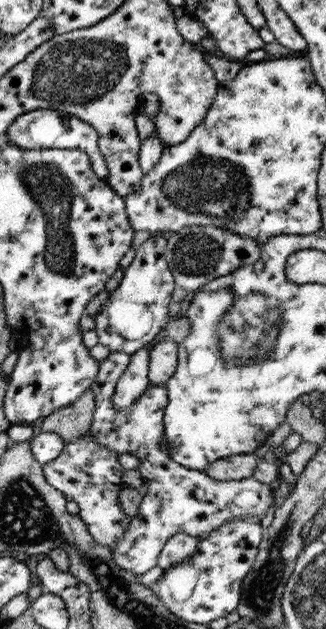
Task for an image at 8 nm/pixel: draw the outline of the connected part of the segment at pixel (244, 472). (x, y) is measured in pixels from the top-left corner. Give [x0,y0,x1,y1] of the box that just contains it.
[204,454,259,481]

